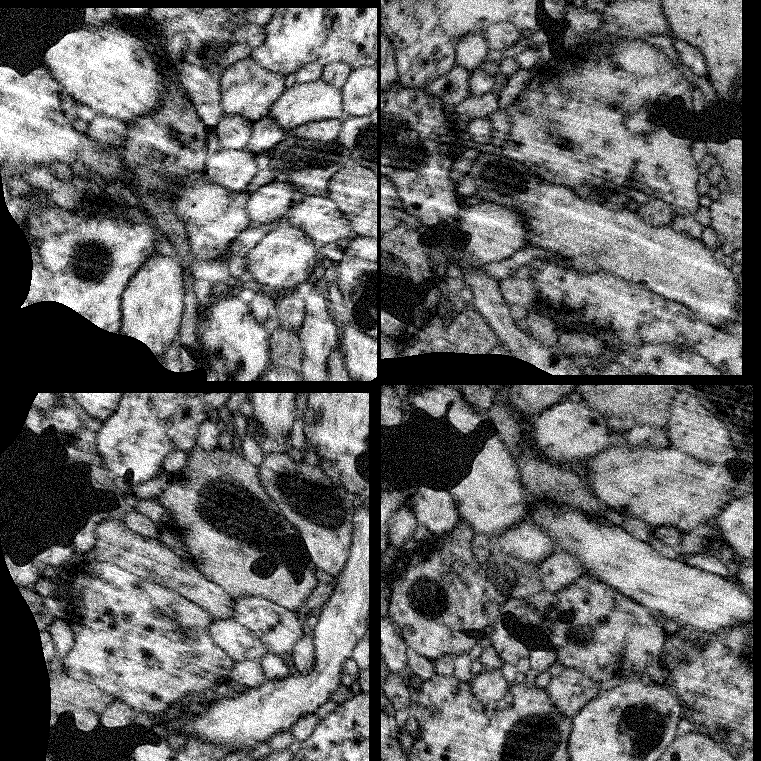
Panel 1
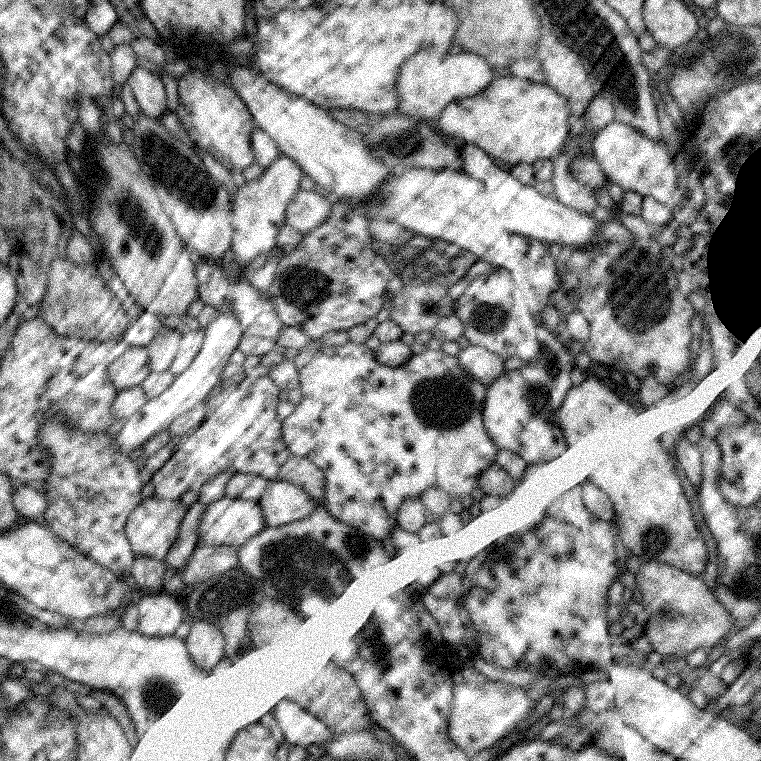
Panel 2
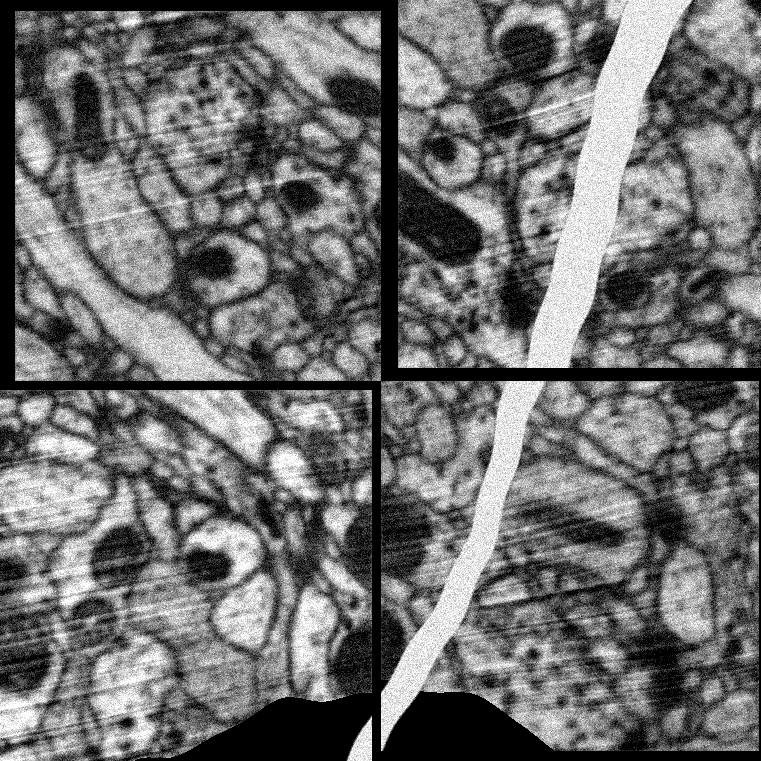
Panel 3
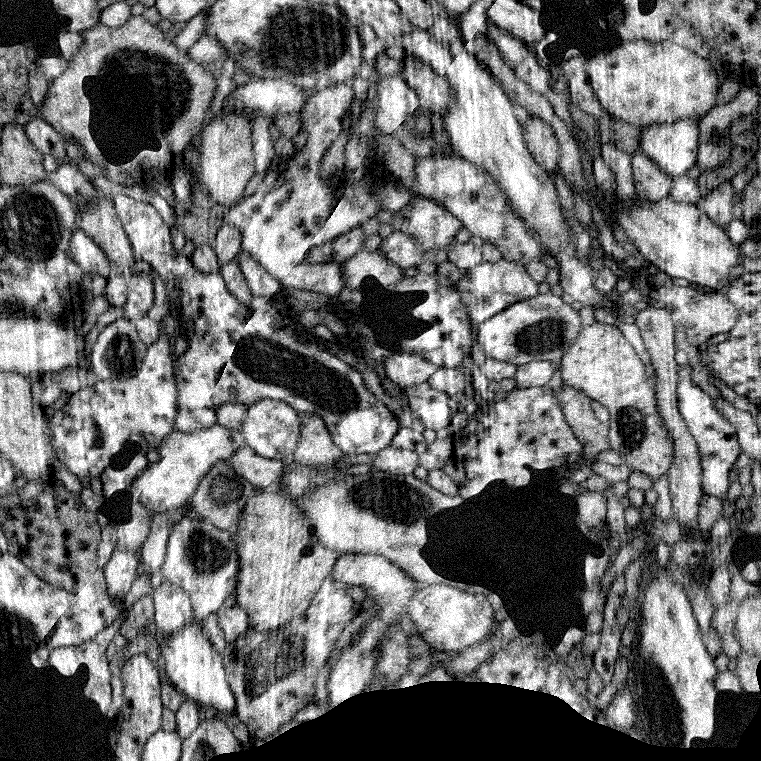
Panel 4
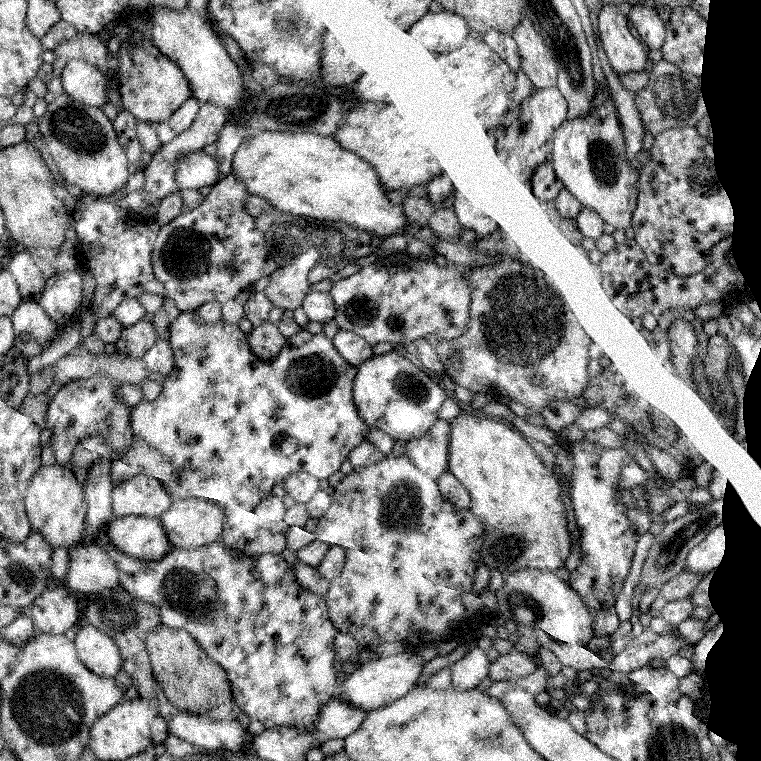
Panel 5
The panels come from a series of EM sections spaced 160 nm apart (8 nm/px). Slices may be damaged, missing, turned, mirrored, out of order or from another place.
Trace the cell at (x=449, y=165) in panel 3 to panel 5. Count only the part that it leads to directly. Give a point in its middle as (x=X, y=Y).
(x=192, y=525)

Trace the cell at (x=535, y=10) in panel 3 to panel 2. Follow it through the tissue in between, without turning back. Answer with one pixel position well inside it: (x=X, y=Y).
(x=299, y=728)

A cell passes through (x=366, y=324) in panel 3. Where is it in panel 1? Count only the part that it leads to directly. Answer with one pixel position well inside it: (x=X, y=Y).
(x=488, y=687)

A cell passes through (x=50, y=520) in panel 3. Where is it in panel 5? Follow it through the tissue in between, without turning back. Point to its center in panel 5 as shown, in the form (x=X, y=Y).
(x=471, y=90)

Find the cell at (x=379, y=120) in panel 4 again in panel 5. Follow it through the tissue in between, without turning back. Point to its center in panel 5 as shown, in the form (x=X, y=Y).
(x=198, y=170)

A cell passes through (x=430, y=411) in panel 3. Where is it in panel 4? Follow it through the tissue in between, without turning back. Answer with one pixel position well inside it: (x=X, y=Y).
(x=224, y=143)

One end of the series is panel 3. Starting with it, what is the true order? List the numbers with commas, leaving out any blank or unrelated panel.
3, 4, 1, 2, 5

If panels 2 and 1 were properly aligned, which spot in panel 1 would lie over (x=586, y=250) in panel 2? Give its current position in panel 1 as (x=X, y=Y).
(x=704, y=614)

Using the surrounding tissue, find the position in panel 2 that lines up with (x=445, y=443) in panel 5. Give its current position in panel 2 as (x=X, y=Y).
(x=567, y=422)

